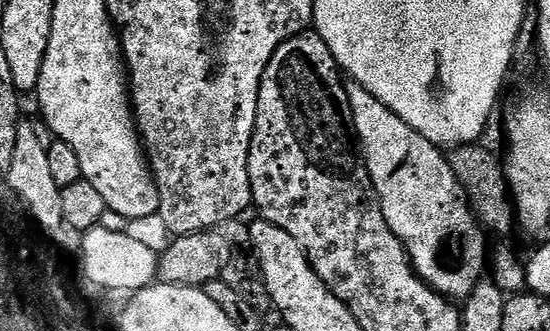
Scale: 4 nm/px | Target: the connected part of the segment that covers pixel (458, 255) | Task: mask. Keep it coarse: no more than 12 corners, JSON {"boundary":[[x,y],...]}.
{"boundary":[[360,83],[355,137],[389,229],[438,295],[484,278],[447,155]]}

